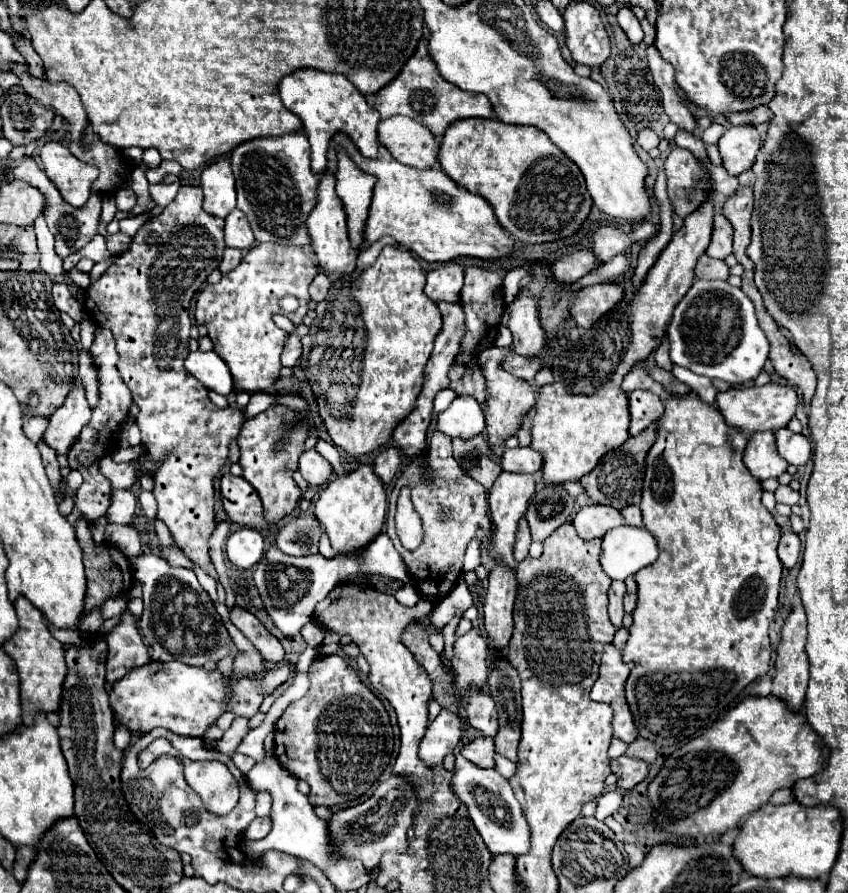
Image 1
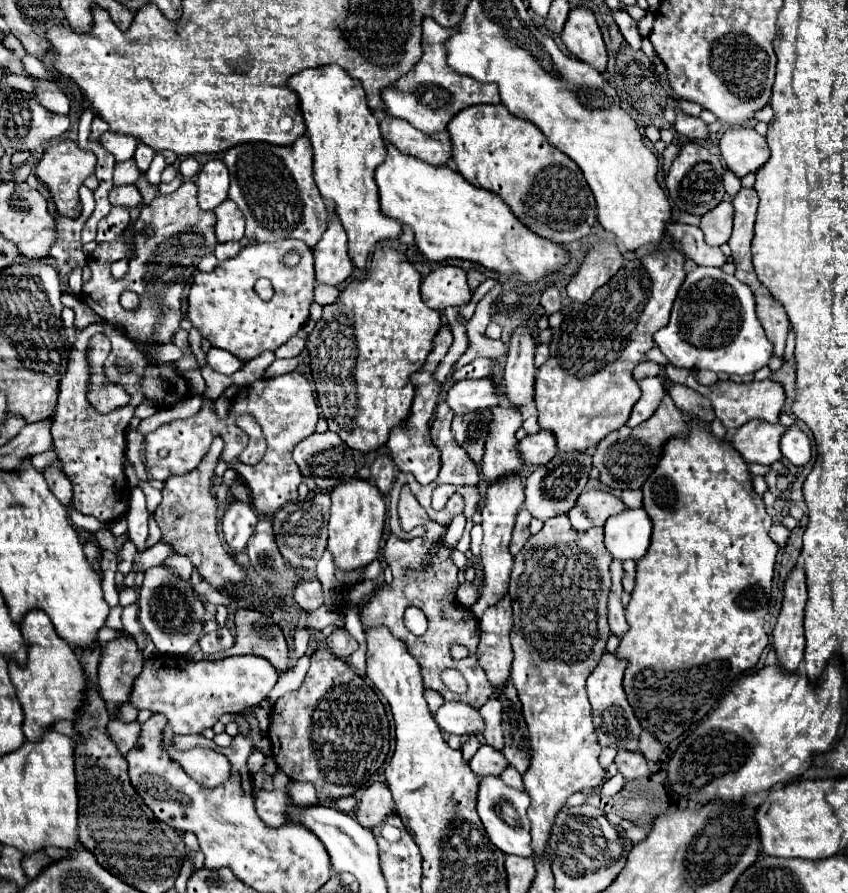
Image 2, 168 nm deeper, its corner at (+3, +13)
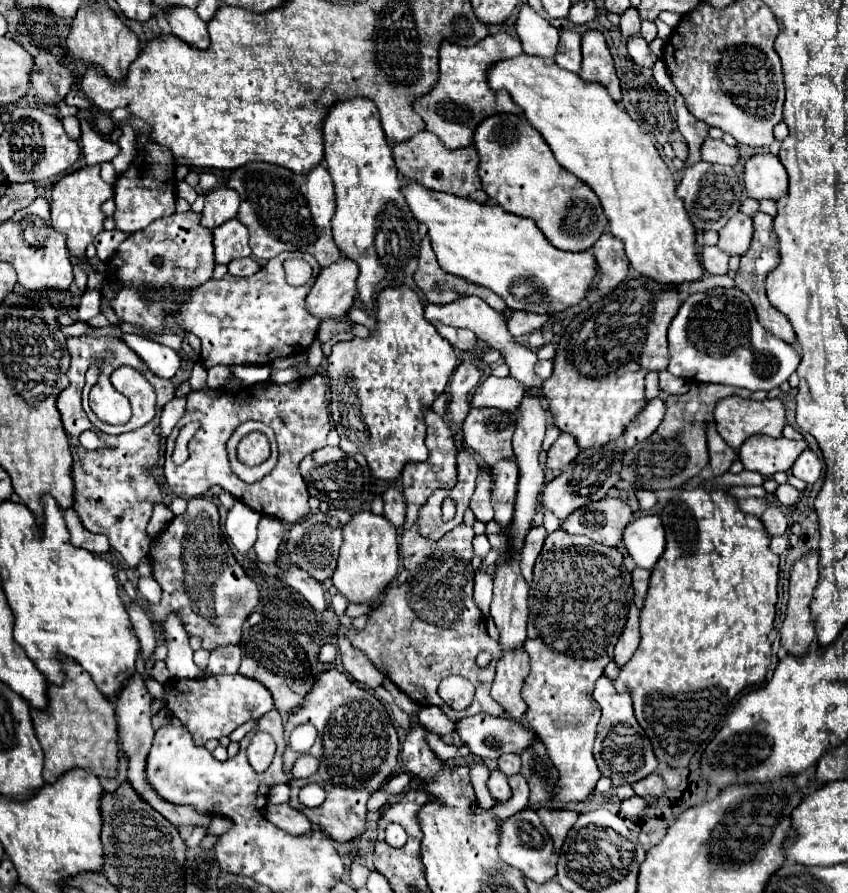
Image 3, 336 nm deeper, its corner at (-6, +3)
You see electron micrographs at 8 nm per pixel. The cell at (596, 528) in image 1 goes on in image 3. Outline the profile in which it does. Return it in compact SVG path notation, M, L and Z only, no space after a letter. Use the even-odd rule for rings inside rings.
M604 498L598 502L588 502L584 508L572 512L572 516L560 522L560 528L568 534L584 534L604 546L618 546L630 516L630 506L620 498Z

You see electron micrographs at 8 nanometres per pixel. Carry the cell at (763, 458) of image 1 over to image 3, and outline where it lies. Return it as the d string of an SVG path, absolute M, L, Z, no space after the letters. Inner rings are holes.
M752 436L742 444L738 456L746 470L758 472L762 476L772 476L776 472L788 472L800 452L806 448L806 440L788 440L784 436Z

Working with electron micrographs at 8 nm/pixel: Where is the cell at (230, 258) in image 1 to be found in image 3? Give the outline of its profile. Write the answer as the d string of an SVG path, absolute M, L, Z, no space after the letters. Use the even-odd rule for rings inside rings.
M240 258L240 260L232 260L228 264L228 272L232 276L238 276L238 278L248 278L256 270L260 270L260 264L254 258Z

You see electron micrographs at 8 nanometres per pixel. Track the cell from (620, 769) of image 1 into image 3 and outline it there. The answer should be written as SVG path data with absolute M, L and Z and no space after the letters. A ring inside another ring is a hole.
M650 774L648 778L632 784L632 788L634 788L634 792L636 792L638 796L642 796L642 798L646 798L646 800L660 798L660 796L664 794L664 790L666 790L664 780L662 780L658 774Z

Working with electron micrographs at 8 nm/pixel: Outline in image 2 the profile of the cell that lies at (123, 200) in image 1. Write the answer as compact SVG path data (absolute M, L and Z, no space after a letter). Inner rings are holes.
M117 186L109 192L109 200L113 206L139 206L141 204L141 194L137 190L137 186Z

